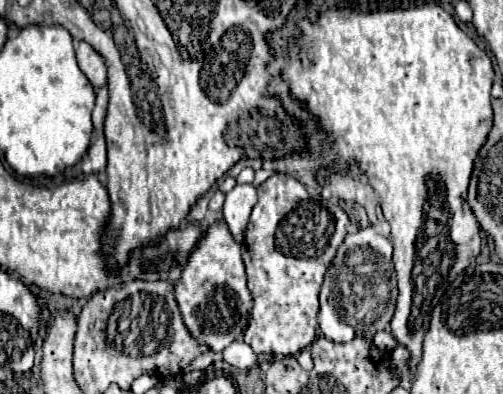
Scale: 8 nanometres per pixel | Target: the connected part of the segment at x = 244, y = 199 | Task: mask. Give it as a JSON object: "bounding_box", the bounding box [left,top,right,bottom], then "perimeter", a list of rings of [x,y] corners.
{"bounding_box":[224,184,256,240],"perimeter":[[[236,184],[232,192],[226,194],[224,202],[224,220],[232,228],[236,240],[242,240],[244,228],[248,224],[248,212],[256,204],[256,188],[252,184]]]}

